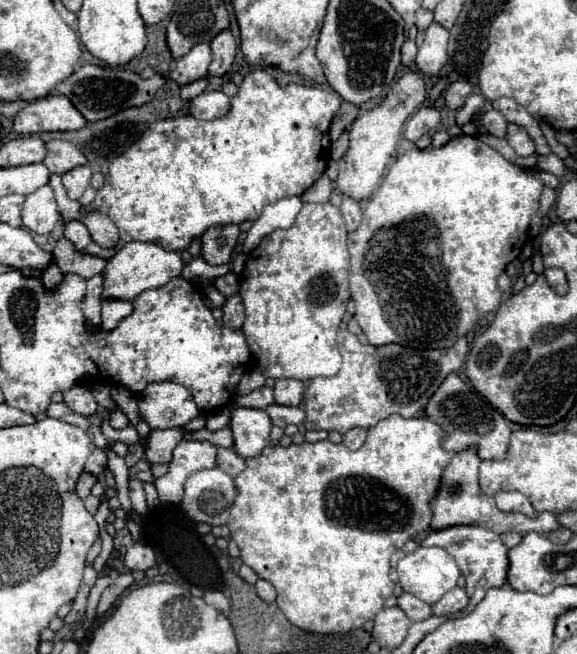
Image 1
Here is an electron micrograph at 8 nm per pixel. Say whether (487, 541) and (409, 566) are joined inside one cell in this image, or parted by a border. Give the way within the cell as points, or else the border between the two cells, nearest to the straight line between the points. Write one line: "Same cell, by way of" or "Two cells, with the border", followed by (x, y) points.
Two cells, with the border (424, 546), (444, 549), (445, 552), (454, 557), (460, 571)

